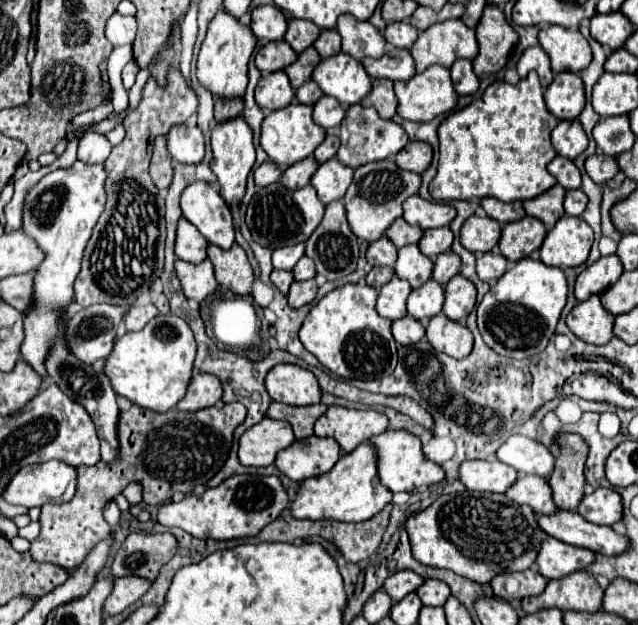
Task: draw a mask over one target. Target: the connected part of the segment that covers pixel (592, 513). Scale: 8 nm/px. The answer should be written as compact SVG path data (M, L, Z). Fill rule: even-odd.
M596 489L582 499L578 513L596 525L614 525L622 519L622 499L614 489Z

